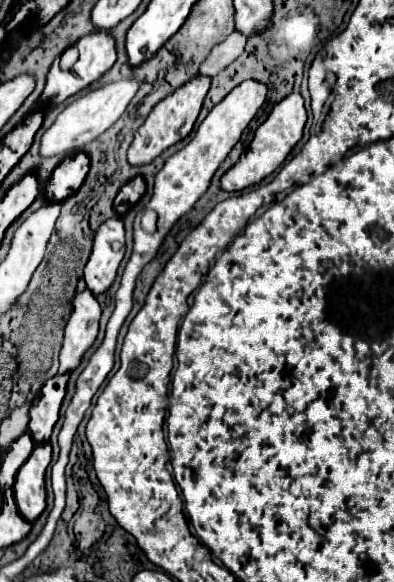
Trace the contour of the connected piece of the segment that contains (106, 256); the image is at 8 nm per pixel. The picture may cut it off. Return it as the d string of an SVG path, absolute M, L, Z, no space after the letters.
M119 218L107 220L95 234L93 252L85 266L85 282L95 296L111 288L123 256L125 256L123 222Z

